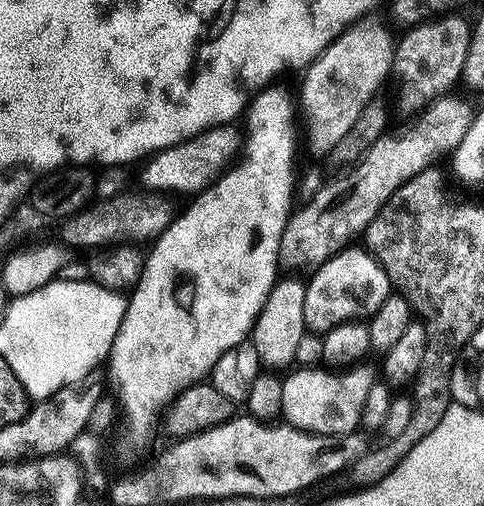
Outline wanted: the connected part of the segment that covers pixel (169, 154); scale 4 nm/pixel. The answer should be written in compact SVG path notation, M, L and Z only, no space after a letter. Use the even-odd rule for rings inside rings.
M232 124L214 125L212 129L196 133L183 143L160 149L159 152L152 154L144 162L145 170L141 173L142 183L149 188L146 190L153 195L170 195L169 193L196 195L208 185L212 185L238 154L239 133L233 128Z

